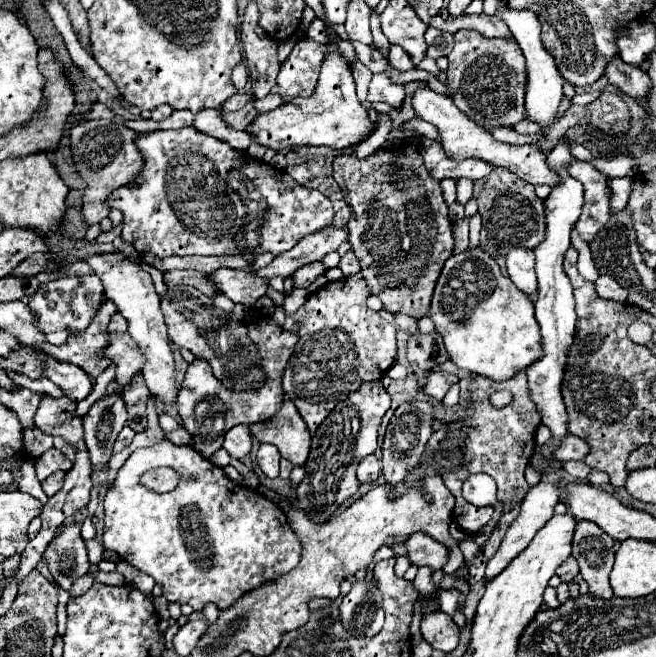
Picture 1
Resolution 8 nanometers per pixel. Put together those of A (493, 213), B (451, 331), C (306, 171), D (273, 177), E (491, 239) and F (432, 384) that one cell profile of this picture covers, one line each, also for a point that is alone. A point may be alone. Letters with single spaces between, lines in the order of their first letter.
A E
B
C
D
F

